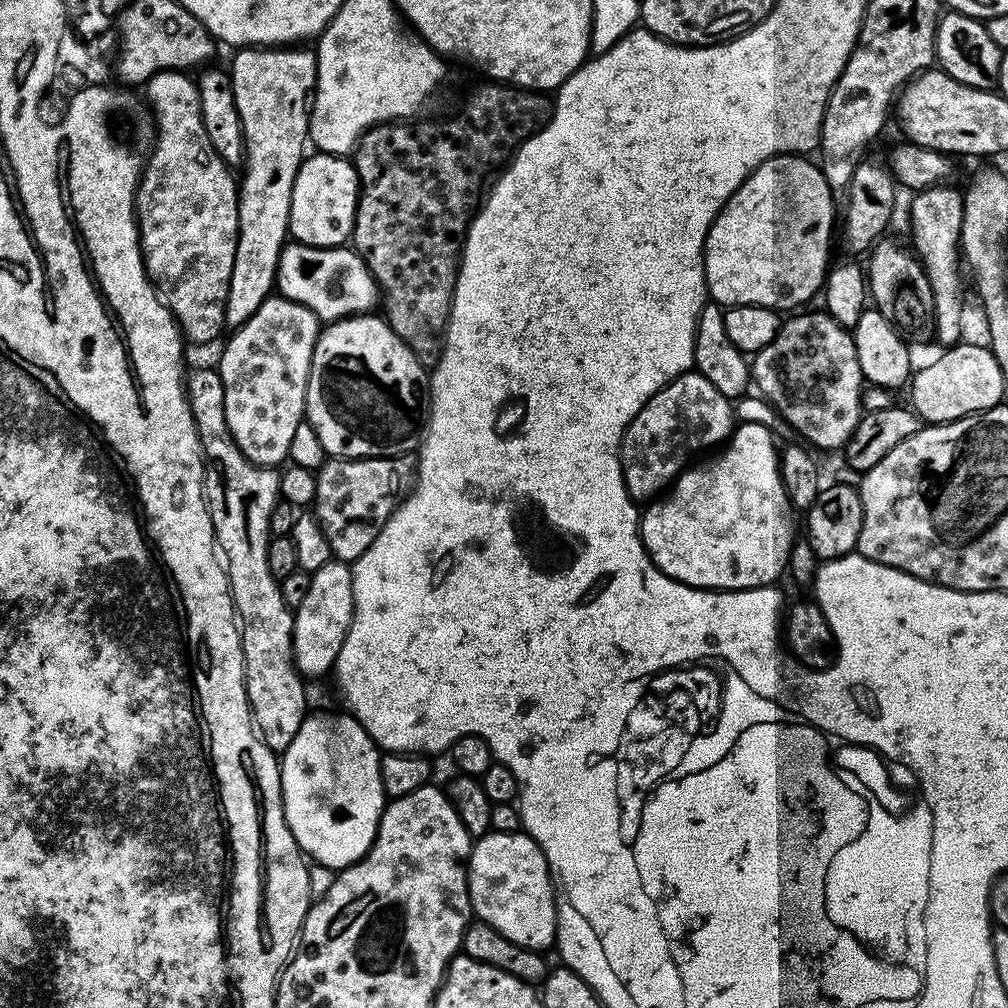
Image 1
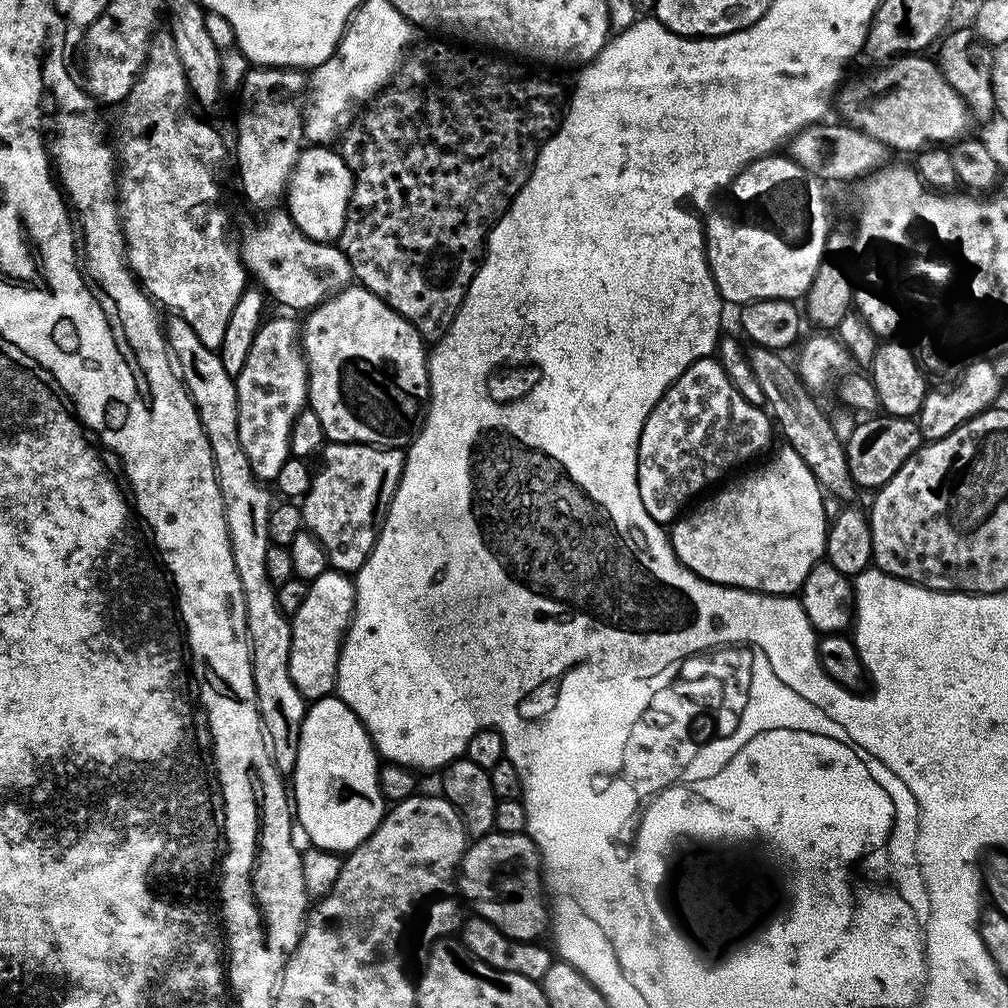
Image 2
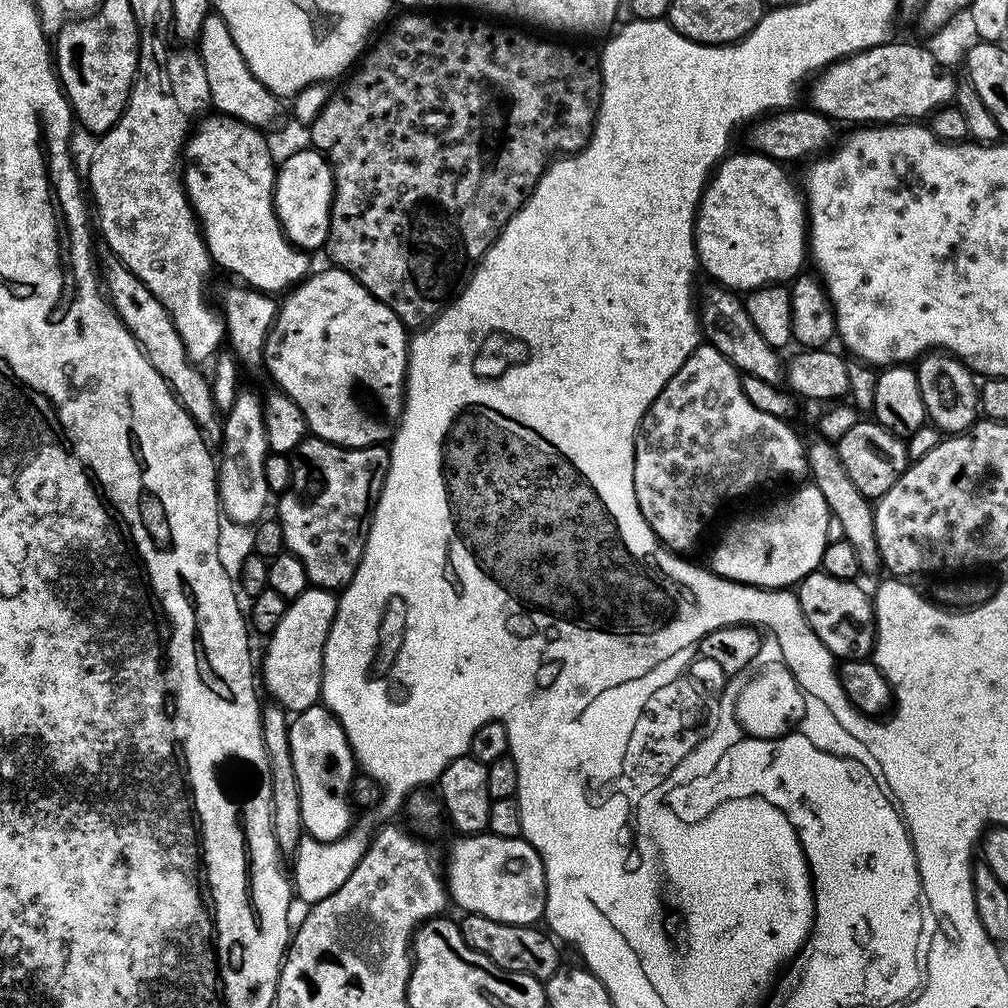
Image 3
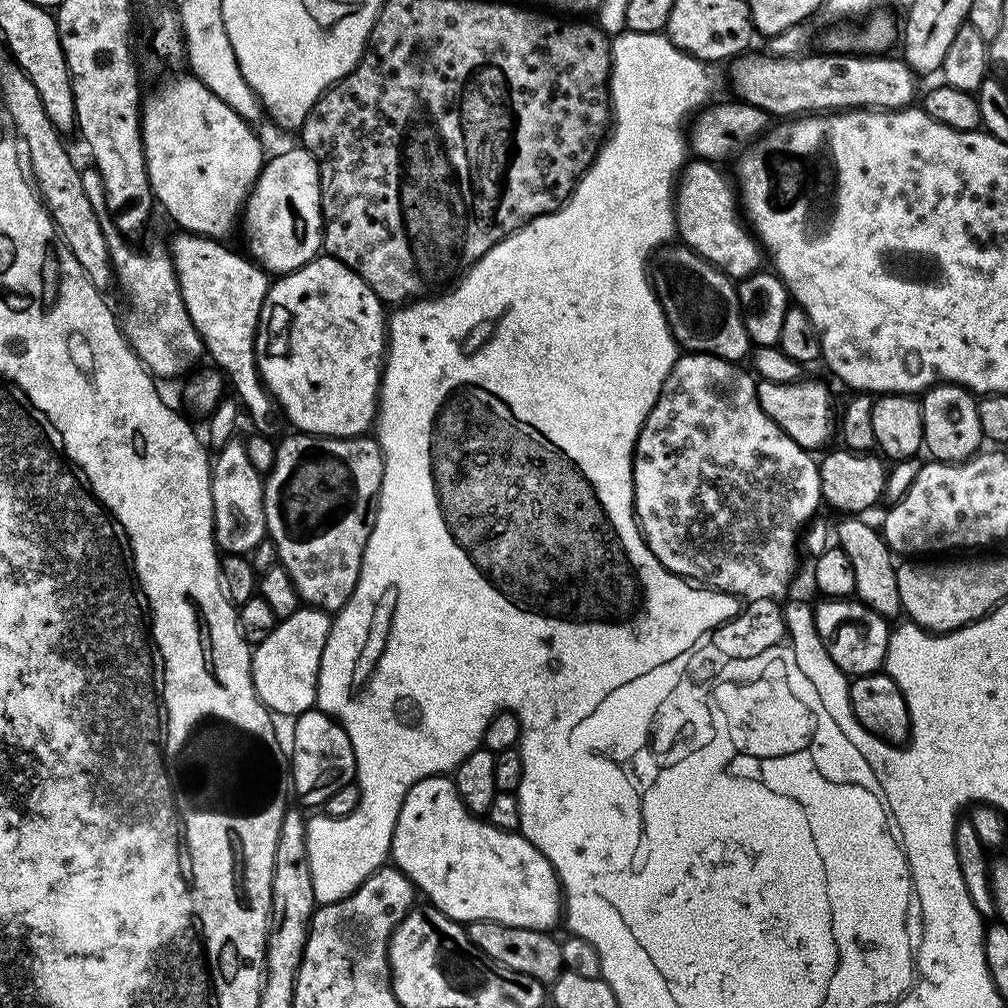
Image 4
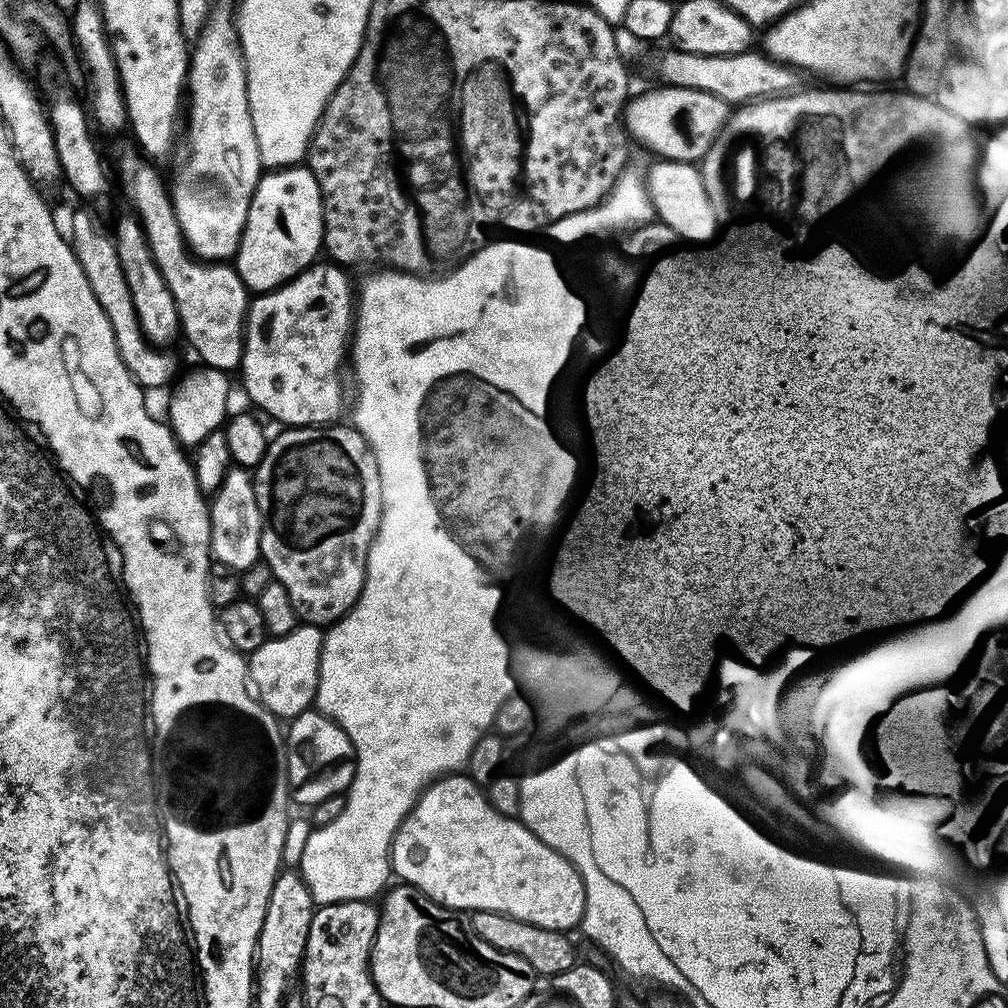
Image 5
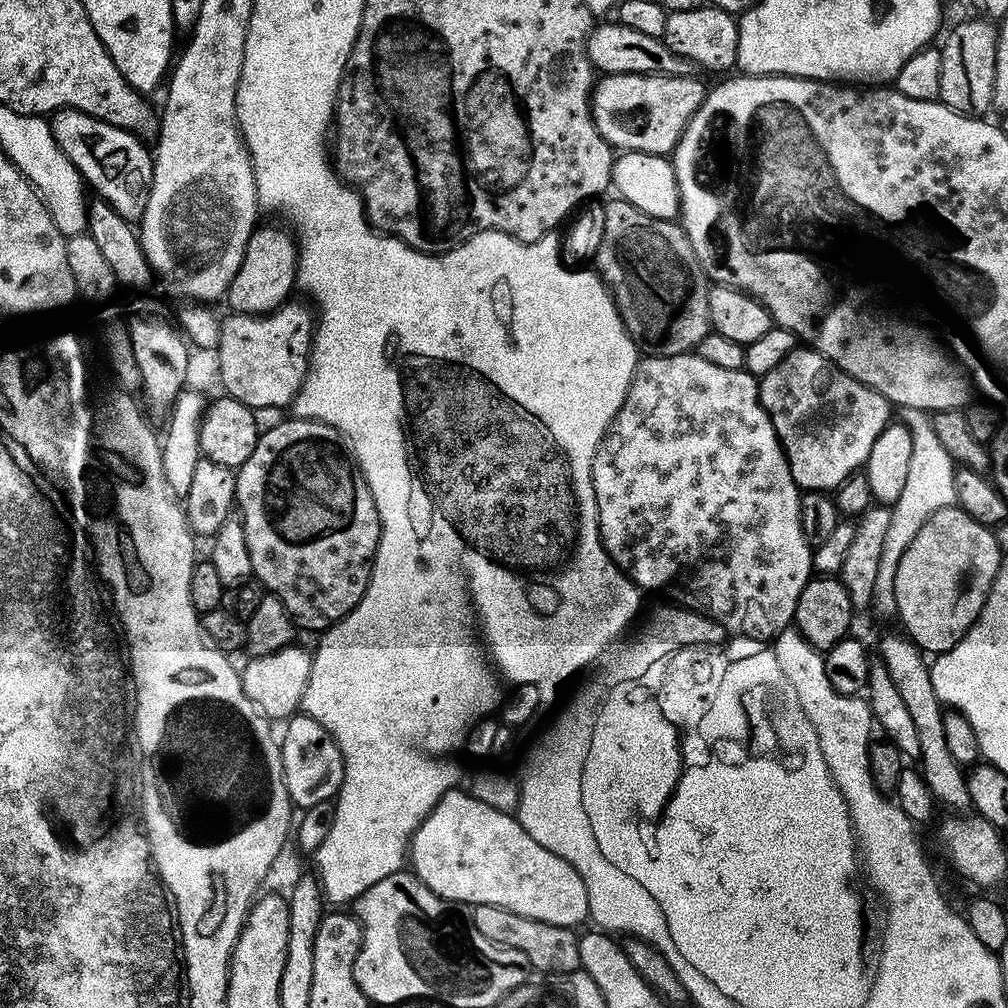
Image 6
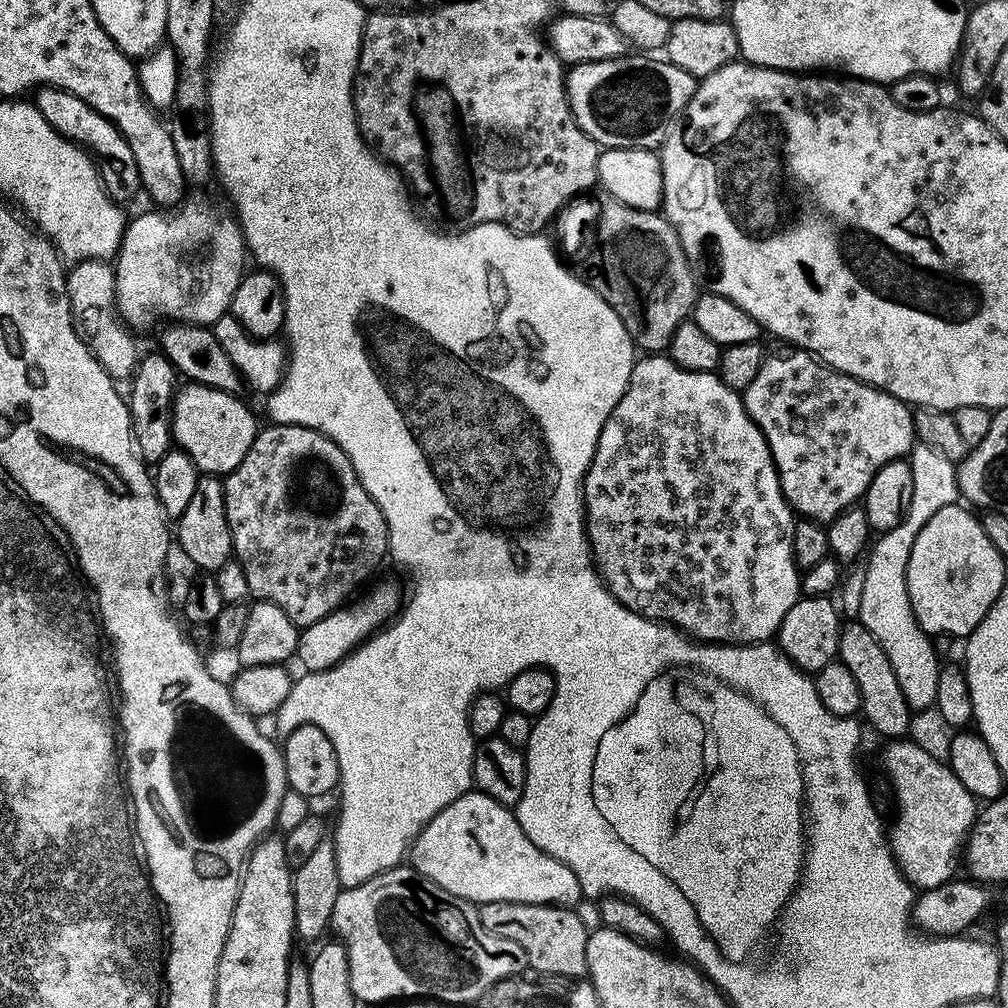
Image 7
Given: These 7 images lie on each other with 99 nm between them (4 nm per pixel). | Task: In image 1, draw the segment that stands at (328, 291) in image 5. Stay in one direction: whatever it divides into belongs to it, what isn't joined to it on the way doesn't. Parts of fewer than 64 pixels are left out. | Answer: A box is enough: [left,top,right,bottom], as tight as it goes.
[316,315,432,458]

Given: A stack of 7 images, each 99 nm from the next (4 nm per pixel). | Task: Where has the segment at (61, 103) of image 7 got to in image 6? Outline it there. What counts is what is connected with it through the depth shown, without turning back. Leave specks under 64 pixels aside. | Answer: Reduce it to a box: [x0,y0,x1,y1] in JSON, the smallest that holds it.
[50,108,153,222]

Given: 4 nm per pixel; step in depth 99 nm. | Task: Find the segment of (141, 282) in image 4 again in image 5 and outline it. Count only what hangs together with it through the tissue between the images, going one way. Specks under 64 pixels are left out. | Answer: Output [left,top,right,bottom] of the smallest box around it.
[70,211,178,390]

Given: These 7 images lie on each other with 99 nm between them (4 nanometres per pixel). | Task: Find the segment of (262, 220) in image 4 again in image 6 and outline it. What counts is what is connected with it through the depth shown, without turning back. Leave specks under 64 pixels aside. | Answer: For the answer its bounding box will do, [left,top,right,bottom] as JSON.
[226,227,298,316]

